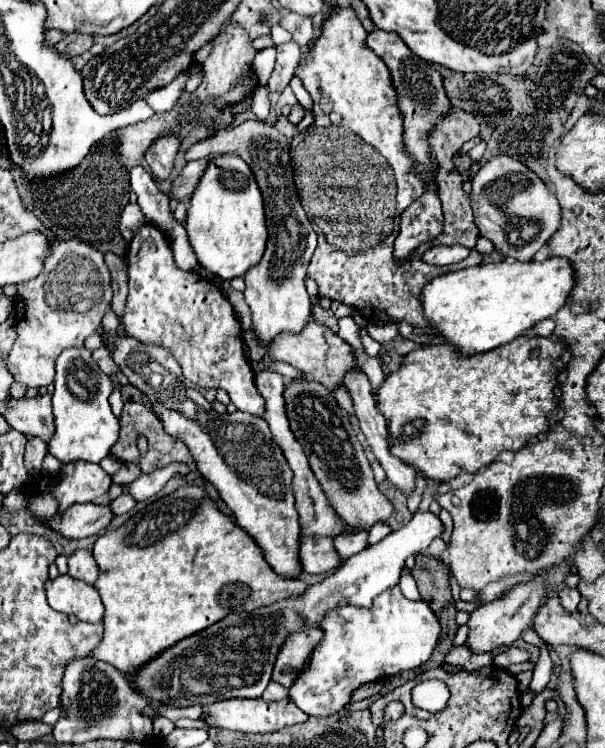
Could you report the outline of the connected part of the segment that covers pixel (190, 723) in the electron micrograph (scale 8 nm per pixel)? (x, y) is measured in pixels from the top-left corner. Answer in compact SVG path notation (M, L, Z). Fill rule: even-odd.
M180 718L178 721L174 721L174 725L178 728L202 728L206 729L208 732L212 732L212 729L209 725L206 725L204 721L200 721L200 719L190 719L190 718Z

